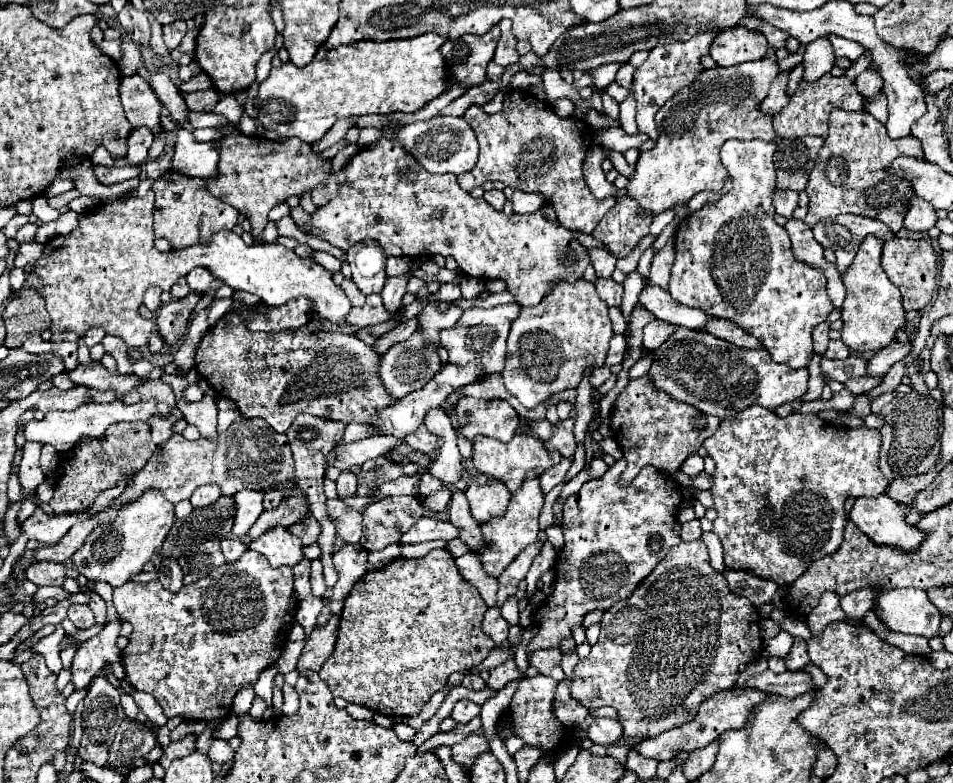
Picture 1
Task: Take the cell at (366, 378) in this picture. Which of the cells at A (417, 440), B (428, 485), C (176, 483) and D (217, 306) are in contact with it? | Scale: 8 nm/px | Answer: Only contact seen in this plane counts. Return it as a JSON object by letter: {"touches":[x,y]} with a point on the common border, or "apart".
{"A":"apart","B":"apart","C":{"touches":[265,421]},"D":{"touches":[219,319]}}

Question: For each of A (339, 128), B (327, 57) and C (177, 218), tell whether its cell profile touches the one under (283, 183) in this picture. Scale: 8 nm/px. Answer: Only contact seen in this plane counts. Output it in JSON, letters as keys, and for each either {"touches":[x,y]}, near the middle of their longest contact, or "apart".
{"A":{"touches":[313,149]},"B":{"touches":[299,139]},"C":{"touches":[219,198]}}

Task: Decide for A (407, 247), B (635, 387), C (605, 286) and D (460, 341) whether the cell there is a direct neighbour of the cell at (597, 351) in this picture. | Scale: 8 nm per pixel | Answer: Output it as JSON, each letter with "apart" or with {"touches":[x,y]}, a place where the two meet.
{"A":{"touches":[535,305]},"B":"apart","C":{"touches":[599,296]},"D":{"touches":[507,339]}}

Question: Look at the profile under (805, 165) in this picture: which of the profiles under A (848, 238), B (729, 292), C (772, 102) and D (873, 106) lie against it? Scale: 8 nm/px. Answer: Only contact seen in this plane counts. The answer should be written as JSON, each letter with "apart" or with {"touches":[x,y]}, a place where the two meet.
{"A":"apart","B":{"touches":[774,165]},"C":"apart","D":"apart"}

